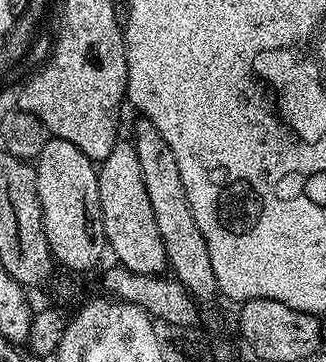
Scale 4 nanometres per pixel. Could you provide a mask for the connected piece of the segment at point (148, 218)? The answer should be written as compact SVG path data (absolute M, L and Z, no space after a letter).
M116 141L113 152L98 163L101 216L106 245L115 253L114 261L134 274L162 275L168 269L165 244L162 243L156 217L141 172L141 163L130 141Z

